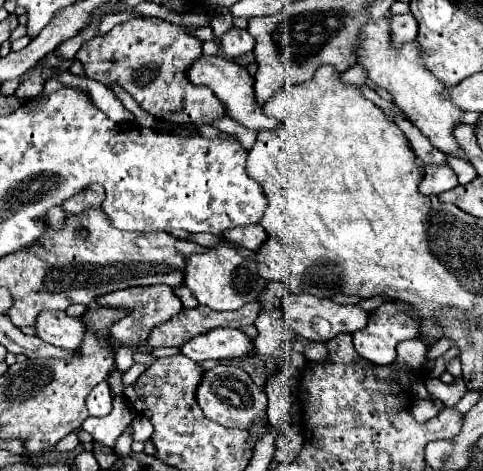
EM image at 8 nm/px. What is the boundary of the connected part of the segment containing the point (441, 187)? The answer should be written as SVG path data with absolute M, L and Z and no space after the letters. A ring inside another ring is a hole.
M430 165L418 187L420 187L420 193L424 193L424 195L440 195L444 191L454 189L456 185L458 185L456 173L450 167Z

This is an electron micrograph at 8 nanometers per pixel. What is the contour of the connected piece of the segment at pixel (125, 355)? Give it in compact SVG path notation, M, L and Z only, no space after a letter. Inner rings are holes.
M118 347L116 351L116 369L118 371L128 371L132 365L134 365L134 359L132 359L132 349L130 347Z

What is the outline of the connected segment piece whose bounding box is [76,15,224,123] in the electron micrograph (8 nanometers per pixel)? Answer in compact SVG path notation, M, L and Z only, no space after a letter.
M148 15L132 17L132 19L116 25L106 35L86 41L80 47L80 51L76 53L76 59L82 61L84 73L88 77L104 83L106 87L112 87L112 85L122 87L126 93L130 93L134 97L134 101L144 111L148 111L150 115L154 115L158 119L172 121L172 123L210 123L212 119L224 115L224 107L216 99L216 95L212 95L212 91L208 91L206 87L194 85L186 75L188 69L196 63L196 59L202 57L202 41L198 37L194 37L192 31L194 31L192 27L176 25L176 23L170 23L160 17L148 17Z

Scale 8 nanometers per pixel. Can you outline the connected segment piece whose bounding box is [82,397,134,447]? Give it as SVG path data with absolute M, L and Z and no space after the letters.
M114 397L114 407L104 417L88 417L82 423L82 429L90 433L96 441L112 447L116 437L124 431L124 427L132 421L134 411L128 407L124 397Z

